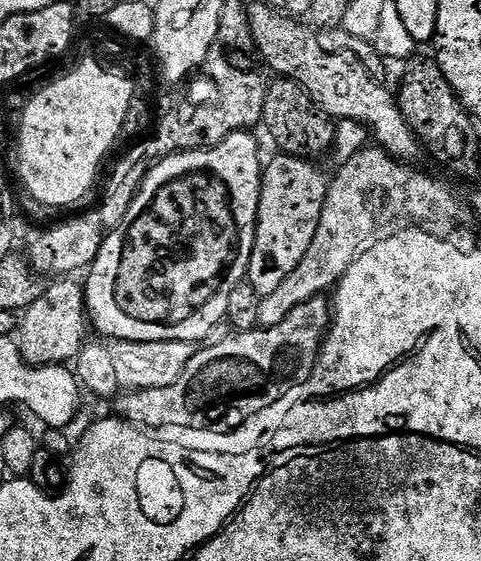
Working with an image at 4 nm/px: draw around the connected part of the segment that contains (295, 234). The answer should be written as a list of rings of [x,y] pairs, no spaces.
[[[278,154],[269,165],[265,165],[259,202],[259,216],[256,224],[254,248],[248,265],[248,281],[261,297],[270,295],[282,284],[283,280],[298,266],[313,243],[318,221],[324,211],[325,197],[328,194],[329,177],[309,159],[298,158],[295,155]]]

